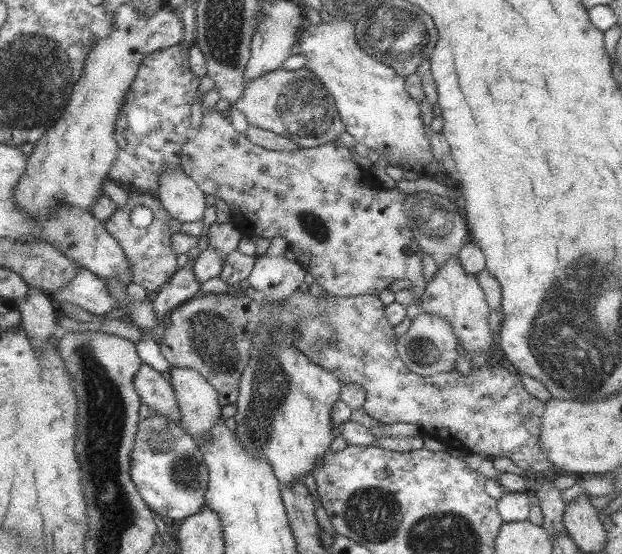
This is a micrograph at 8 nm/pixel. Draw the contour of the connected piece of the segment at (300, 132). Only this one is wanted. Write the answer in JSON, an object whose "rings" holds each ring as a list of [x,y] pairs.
{"rings":[[[280,69],[268,72],[247,84],[243,97],[229,109],[235,108],[245,114],[249,125],[269,130],[279,136],[295,141],[302,148],[313,148],[336,141],[346,131],[336,103],[323,87],[322,81],[311,70]]]}

